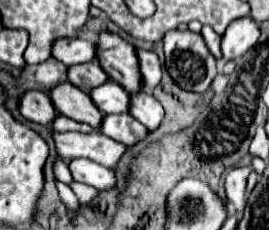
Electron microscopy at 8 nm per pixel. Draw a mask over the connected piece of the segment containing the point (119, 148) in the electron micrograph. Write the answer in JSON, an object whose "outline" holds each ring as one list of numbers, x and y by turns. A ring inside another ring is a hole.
{"outline":[[52,131,52,139,56,143,56,151,64,161,70,161,74,157,86,157,92,159,108,169,114,169,114,157,122,157,126,147,100,131,92,133,76,133,76,131,66,131,58,133]]}

